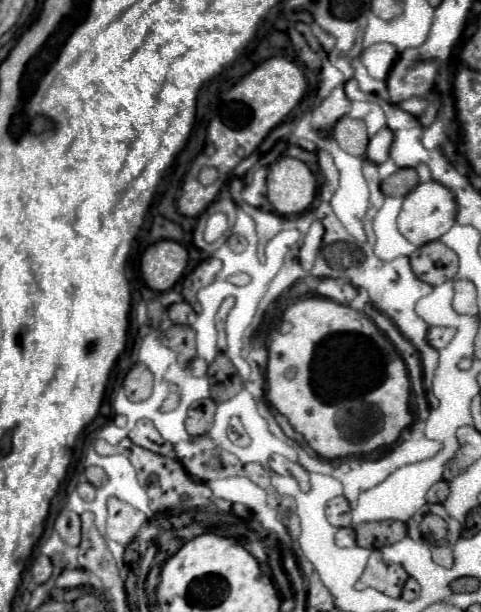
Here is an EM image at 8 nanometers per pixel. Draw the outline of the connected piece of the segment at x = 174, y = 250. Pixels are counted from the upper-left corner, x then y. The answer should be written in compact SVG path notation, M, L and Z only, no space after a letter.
M157 241L141 257L141 275L155 291L169 291L187 267L187 249L177 241Z

